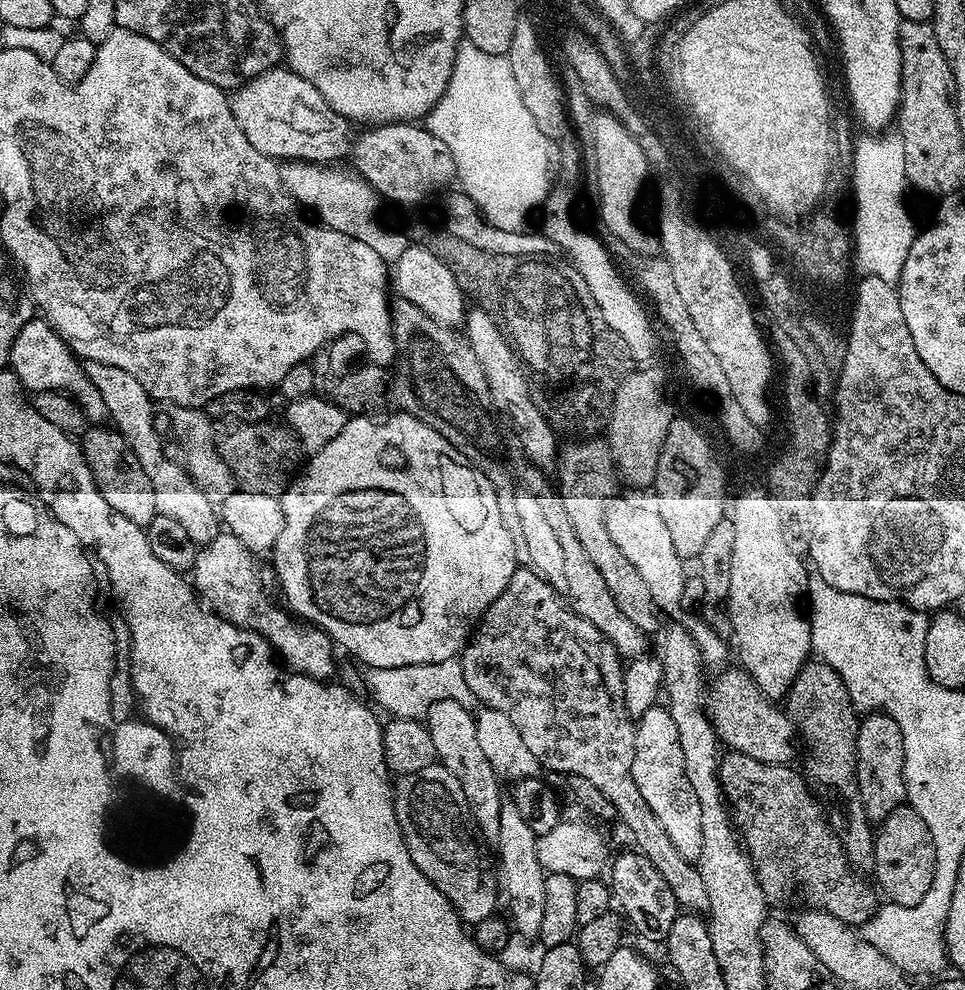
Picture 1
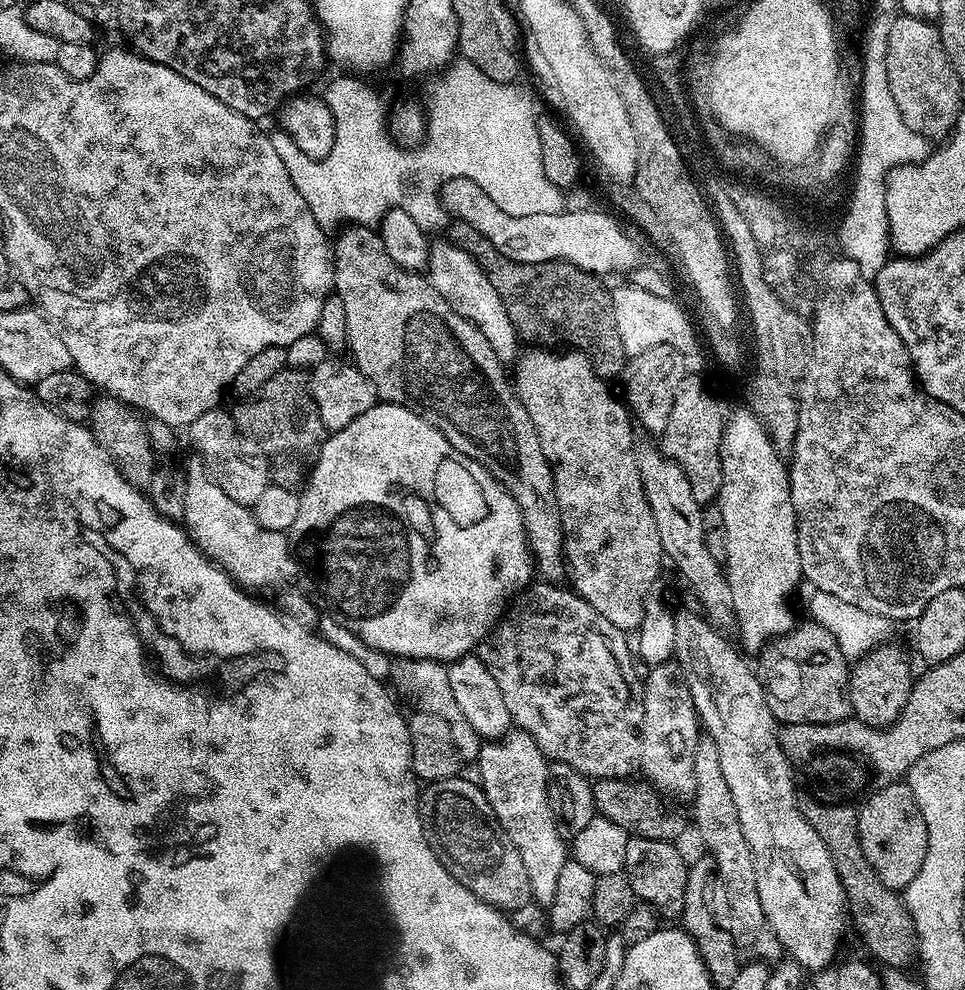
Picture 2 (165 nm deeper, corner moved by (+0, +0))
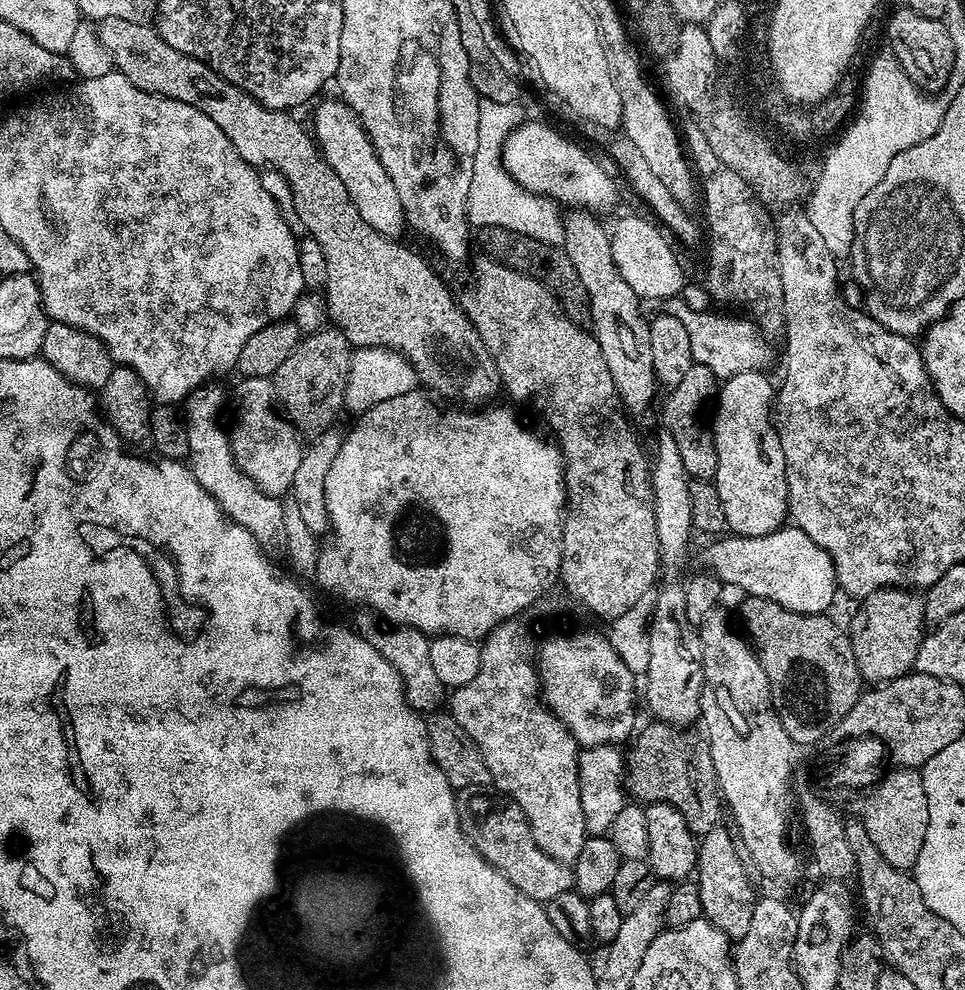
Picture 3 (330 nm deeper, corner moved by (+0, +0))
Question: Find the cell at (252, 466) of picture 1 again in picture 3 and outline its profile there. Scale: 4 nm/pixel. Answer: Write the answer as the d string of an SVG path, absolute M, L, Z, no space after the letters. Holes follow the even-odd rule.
M335 326L324 328L321 332L305 335L300 344L278 366L274 377L276 394L282 405L283 415L296 427L304 438L315 438L329 431L336 415L344 408L346 378L350 370L350 358L354 346Z

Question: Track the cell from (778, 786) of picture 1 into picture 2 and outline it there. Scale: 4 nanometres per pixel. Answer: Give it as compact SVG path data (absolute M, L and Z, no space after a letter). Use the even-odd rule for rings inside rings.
M811 794L801 795L799 801L806 822L818 830L818 838L822 838L822 842L826 842L826 850L830 850L834 870L838 870L844 891L847 915L851 923L852 920L856 923L865 946L877 956L875 959L881 965L884 963L888 968L904 970L909 967L907 964L917 963L918 941L912 915L908 913L901 893L895 888L887 888L882 878L874 874L874 866L866 862L866 854L862 854L862 842L858 838L857 809L848 802L825 802Z

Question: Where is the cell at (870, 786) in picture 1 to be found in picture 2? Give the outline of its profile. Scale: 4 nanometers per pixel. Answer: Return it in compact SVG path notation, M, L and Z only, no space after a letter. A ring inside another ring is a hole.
M885 642L871 648L862 659L851 665L848 677L848 693L852 716L875 728L895 724L901 719L906 706L906 698L910 698L910 690L914 683L914 671L908 656L893 642Z

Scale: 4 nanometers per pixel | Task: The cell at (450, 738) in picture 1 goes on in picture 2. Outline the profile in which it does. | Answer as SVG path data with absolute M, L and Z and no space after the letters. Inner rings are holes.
M405 656L393 659L390 684L395 695L405 705L409 704L409 709L438 714L438 718L443 718L446 726L450 726L450 735L454 738L454 746L460 751L460 755L465 761L475 761L479 757L482 738L474 730L474 726L470 726L470 722L466 722L465 716L462 715L462 709L458 706L454 693L450 691L447 667L441 661L406 658Z

